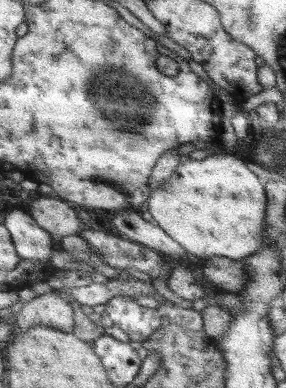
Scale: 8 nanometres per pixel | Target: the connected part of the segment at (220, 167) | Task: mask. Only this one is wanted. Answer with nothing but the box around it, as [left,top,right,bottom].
[148,149,270,259]

